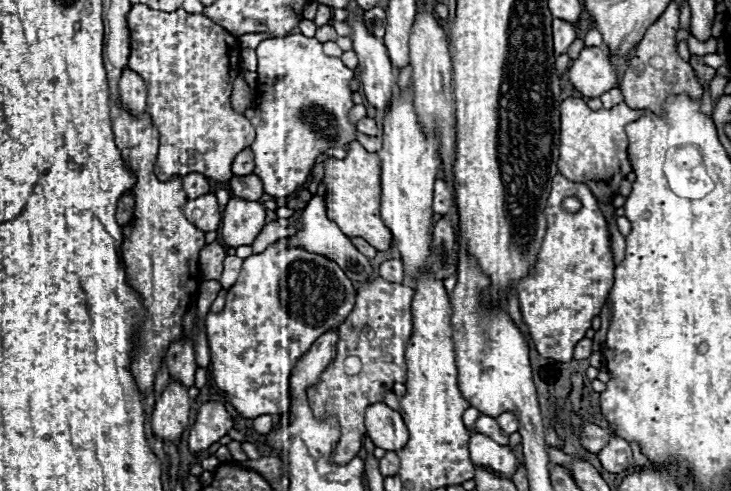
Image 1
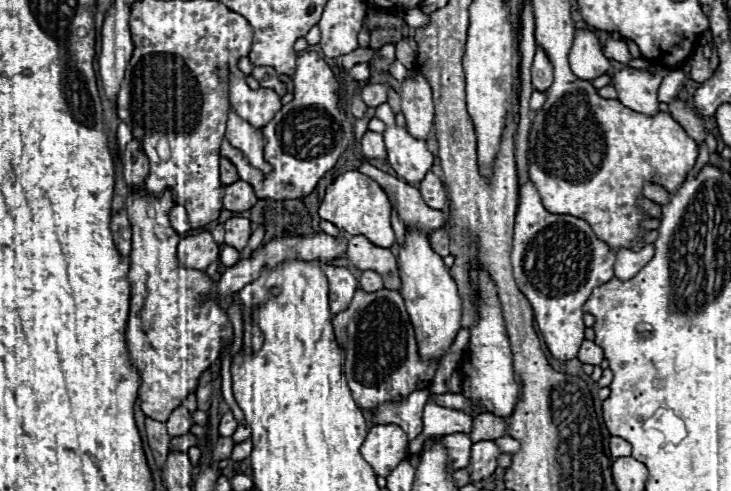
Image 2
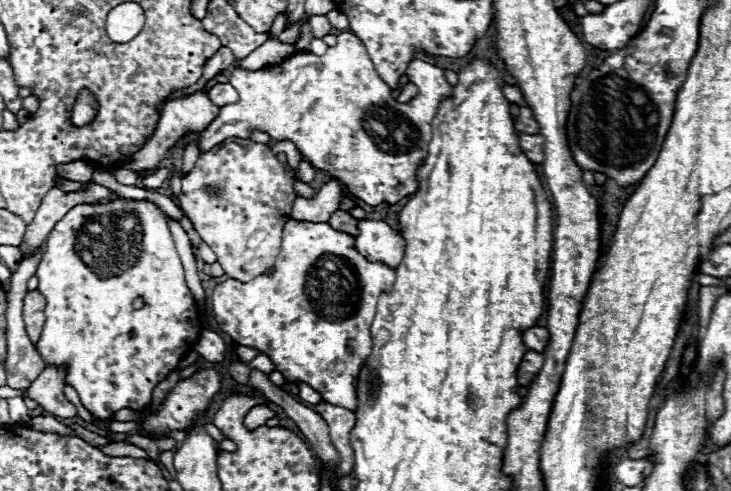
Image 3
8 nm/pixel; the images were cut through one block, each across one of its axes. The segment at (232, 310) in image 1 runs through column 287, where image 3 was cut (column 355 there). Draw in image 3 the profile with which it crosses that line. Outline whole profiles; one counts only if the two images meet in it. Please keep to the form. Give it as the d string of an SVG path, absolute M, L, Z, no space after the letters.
M290 218L284 224L282 250L270 276L260 274L250 282L228 278L210 294L214 320L236 344L264 352L286 380L304 382L318 390L328 404L342 406L352 412L358 410L358 376L372 348L370 324L376 312L376 302L382 292L390 292L396 280L394 270L384 264L368 262L356 250L354 242L354 236L338 232L326 222L298 222Z

